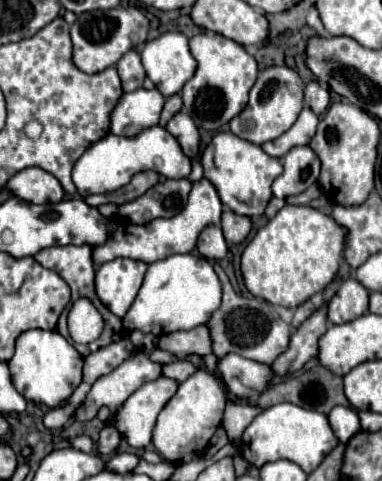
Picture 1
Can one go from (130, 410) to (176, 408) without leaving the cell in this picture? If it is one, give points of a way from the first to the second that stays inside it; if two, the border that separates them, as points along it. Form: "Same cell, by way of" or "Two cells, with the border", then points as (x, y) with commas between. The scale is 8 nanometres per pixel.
Two cells, with the border (152, 448), (152, 430), (158, 414), (168, 403), (168, 400), (174, 396), (179, 384)

